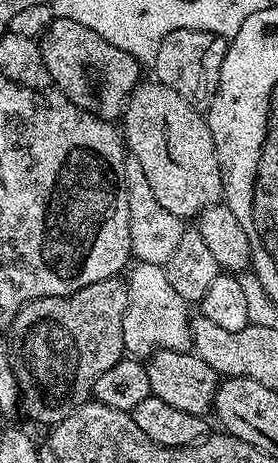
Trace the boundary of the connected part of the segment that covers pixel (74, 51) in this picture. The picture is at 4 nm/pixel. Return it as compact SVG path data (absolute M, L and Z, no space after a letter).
M56 18L49 24L39 42L39 50L43 53L49 76L59 85L61 93L70 102L77 104L77 108L87 110L99 118L122 119L127 98L141 82L141 63L129 56L129 52L113 48L113 44L101 40L97 32L85 28L85 24L77 24L77 20L68 18Z

